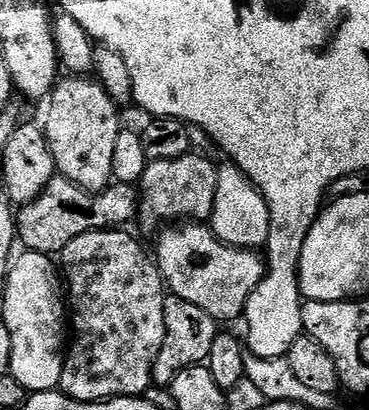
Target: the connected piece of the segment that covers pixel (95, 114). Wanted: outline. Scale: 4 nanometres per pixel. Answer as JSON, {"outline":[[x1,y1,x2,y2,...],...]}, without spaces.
{"outline":[[65,76,53,87,53,92,49,95,45,108,43,129,47,144,51,148,56,173,62,178,71,180,91,194,98,194,100,190,108,188,113,182,111,160,114,159,115,140,119,140,119,132,123,129,123,122,117,115,119,113,117,103,111,100,111,96,102,88,100,82,92,77]]}

